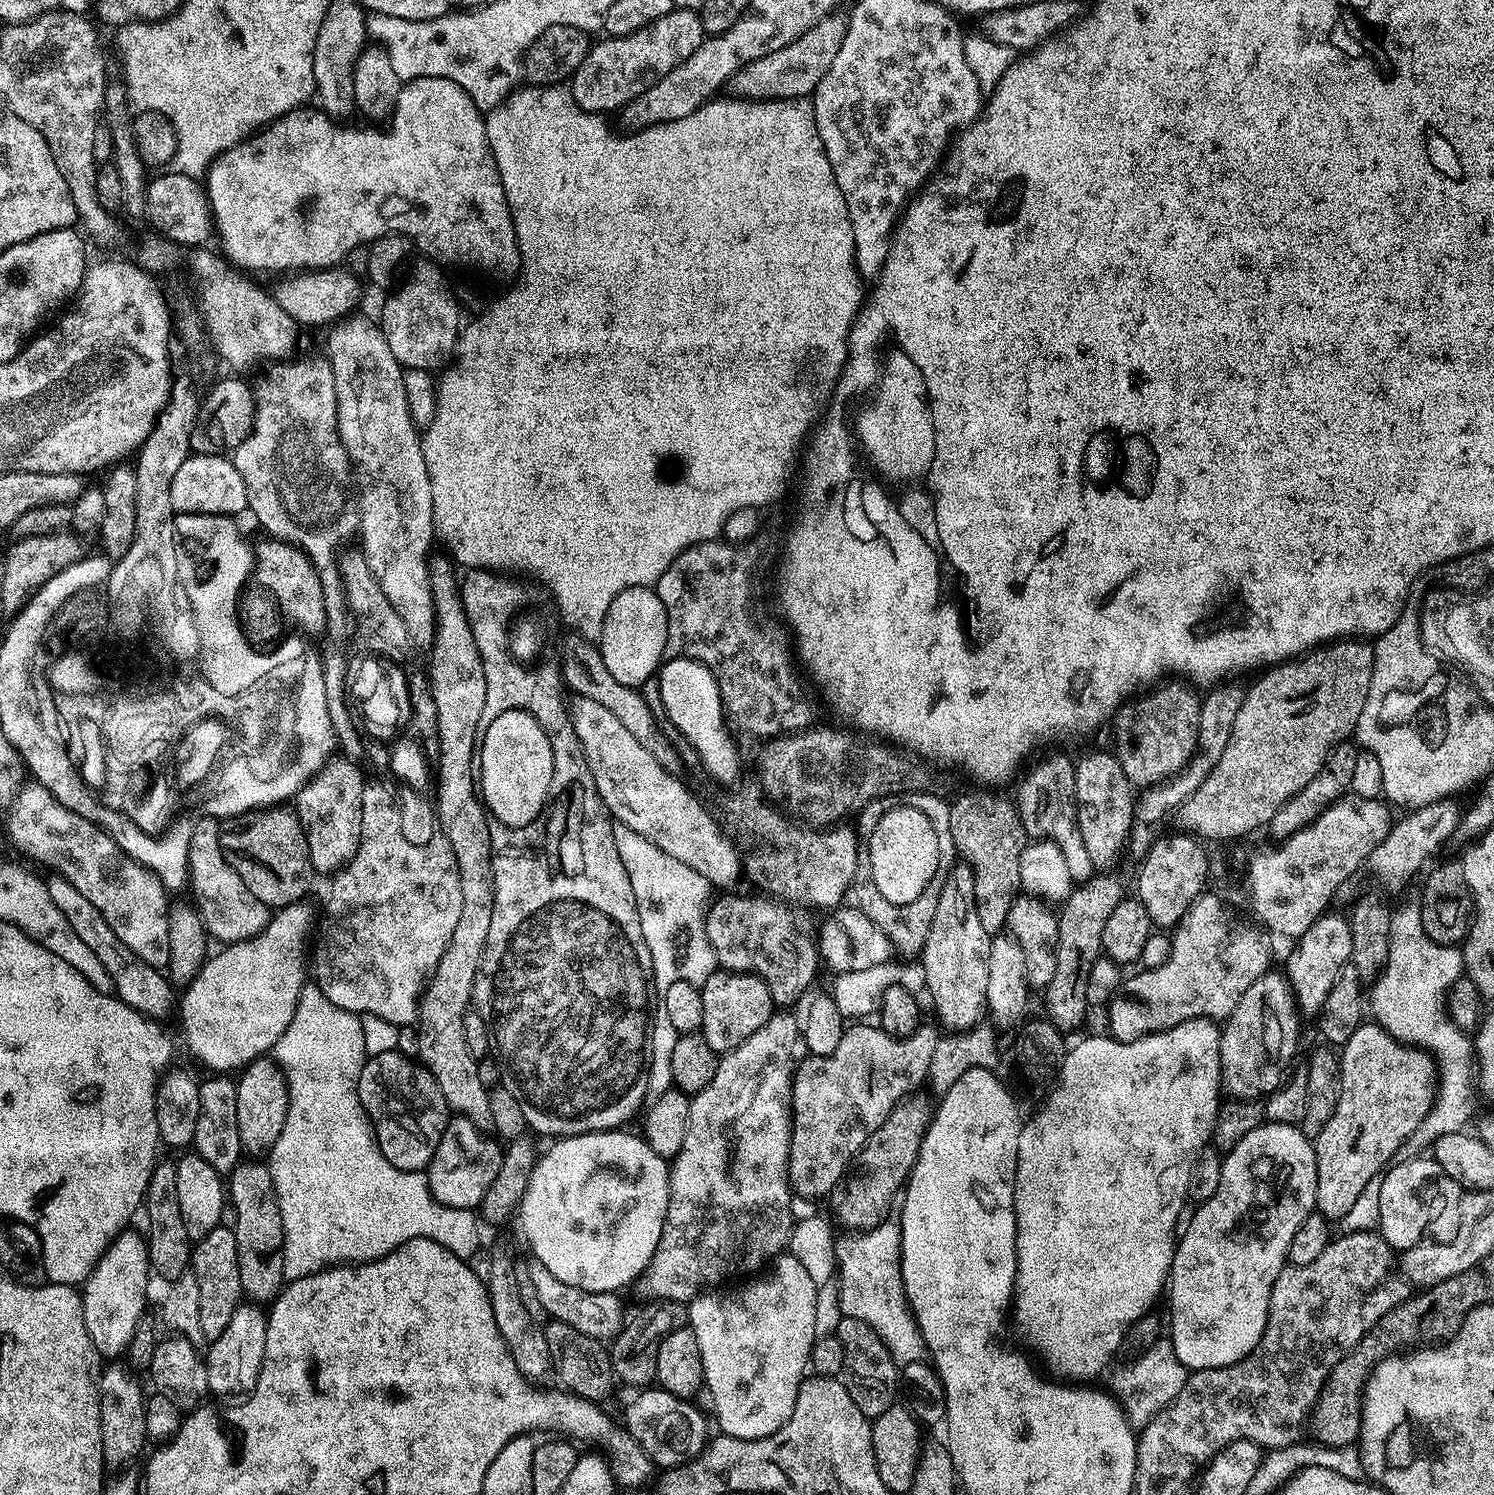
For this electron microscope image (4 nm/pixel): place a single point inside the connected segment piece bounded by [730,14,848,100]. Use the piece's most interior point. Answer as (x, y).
(792, 73)

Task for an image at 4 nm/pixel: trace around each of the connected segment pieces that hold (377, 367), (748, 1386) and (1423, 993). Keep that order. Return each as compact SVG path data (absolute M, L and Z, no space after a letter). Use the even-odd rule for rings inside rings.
M347 319L331 329L328 336L326 358L334 370L334 394L338 406L338 424L348 456L352 459L354 484L358 489L360 506L360 530L358 540L364 543L362 558L370 566L382 594L390 598L390 606L398 610L404 632L409 641L436 639L436 607L432 597L432 574L428 551L434 544L432 527L432 495L430 474L426 470L426 458L421 433L412 421L407 394L404 389L405 369L390 354L390 346L383 332L375 323L366 320Z
M781 1254L775 1257L775 1259L771 1261L767 1271L760 1275L752 1278L757 1278L757 1280L752 1280L749 1284L740 1284L737 1288L726 1289L725 1292L716 1292L720 1290L701 1291L699 1294L693 1296L690 1303L687 1305L687 1327L691 1328L694 1338L698 1338L698 1350L702 1353L704 1388L706 1389L706 1392L709 1392L709 1394L712 1395L712 1408L716 1411L717 1422L720 1423L719 1431L725 1436L733 1436L742 1442L766 1438L770 1434L774 1434L790 1418L790 1414L794 1414L794 1402L798 1398L800 1383L806 1378L806 1369L810 1364L812 1347L817 1340L814 1332L814 1316L818 1287L813 1279L809 1277L809 1273L806 1271L805 1267L798 1262L798 1259L791 1254Z
M1419 903L1404 904L1392 913L1388 955L1370 988L1370 1016L1396 1040L1431 1052L1438 1069L1436 1103L1418 1130L1404 1143L1403 1151L1427 1149L1442 1134L1467 1129L1478 1096L1478 1065L1469 1033L1456 1025L1450 1011L1450 993L1465 975L1464 954L1459 947L1434 942L1422 930Z

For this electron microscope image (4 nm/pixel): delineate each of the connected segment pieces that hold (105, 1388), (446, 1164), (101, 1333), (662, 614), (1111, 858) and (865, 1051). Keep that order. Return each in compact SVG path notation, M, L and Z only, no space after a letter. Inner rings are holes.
M120 1362L103 1369L98 1381L100 1385L100 1425L102 1426L102 1454L105 1465L131 1465L131 1460L143 1450L146 1445L146 1410L144 1401L146 1391L136 1381L137 1373L131 1367Z
M453 1115L426 1169L434 1198L451 1208L475 1209L486 1190L490 1190L490 1182L497 1177L503 1157L501 1141L495 1135L470 1122L470 1118Z
M125 1230L115 1236L102 1258L94 1266L82 1285L82 1314L90 1342L94 1342L97 1352L104 1358L116 1358L127 1353L128 1343L134 1336L135 1327L146 1315L144 1299L147 1298L148 1241L133 1230ZM112 1356L112 1357L108 1357Z
M631 587L618 594L610 604L598 641L598 656L616 682L639 689L644 682L651 681L660 668L665 657L667 633L668 615L655 589Z
M1111 751L1088 752L1081 760L1077 759L1075 765L1078 830L1082 830L1082 842L1090 854L1093 869L1108 870L1132 835L1132 817L1136 810L1134 786Z
M868 1022L849 1027L838 1048L826 1057L812 1056L804 1065L795 1069L792 1078L792 1141L788 1147L788 1183L797 1197L815 1201L816 1196L827 1197L848 1171L857 1152L905 1096L911 1096L928 1079L930 1060L941 1033L935 1032L928 1022L921 1023L913 1036L897 1040L885 1032L872 1028Z

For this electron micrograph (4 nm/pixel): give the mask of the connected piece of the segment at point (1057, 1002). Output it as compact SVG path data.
M1093 874L1089 880L1077 883L1063 901L1058 912L1058 946L1056 947L1056 966L1054 978L1048 983L1044 995L1048 1003L1047 1019L1051 1020L1061 1032L1071 1034L1090 1012L1086 1002L1086 978L1090 978L1090 966L1102 955L1102 929L1118 902L1126 899L1124 884L1112 874Z

